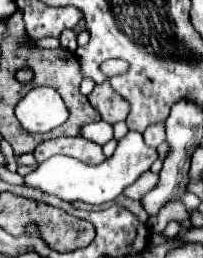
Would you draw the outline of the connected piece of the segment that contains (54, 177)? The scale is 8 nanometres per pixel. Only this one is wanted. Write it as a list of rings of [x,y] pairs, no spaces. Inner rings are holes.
[[[129,131],[117,143],[115,153],[109,159],[105,159],[101,165],[87,167],[87,165],[79,163],[77,159],[71,159],[71,157],[65,157],[65,155],[55,155],[51,159],[47,159],[45,163],[41,163],[33,173],[25,175],[25,185],[27,187],[39,187],[45,193],[57,195],[65,201],[85,201],[85,203],[101,205],[101,203],[107,203],[107,201],[113,201],[115,197],[119,197],[121,191],[125,187],[129,187],[141,173],[149,171],[151,163],[157,157],[159,157],[157,149],[147,147],[141,133]]]

